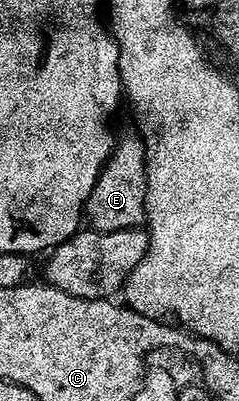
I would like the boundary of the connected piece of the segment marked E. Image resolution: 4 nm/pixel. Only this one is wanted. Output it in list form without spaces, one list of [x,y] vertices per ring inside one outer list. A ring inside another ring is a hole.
[[[132,134],[116,143],[107,160],[107,165],[101,170],[97,182],[93,186],[93,194],[89,194],[85,209],[85,220],[94,231],[116,232],[126,228],[137,228],[144,223],[147,214],[147,149],[138,135]]]

